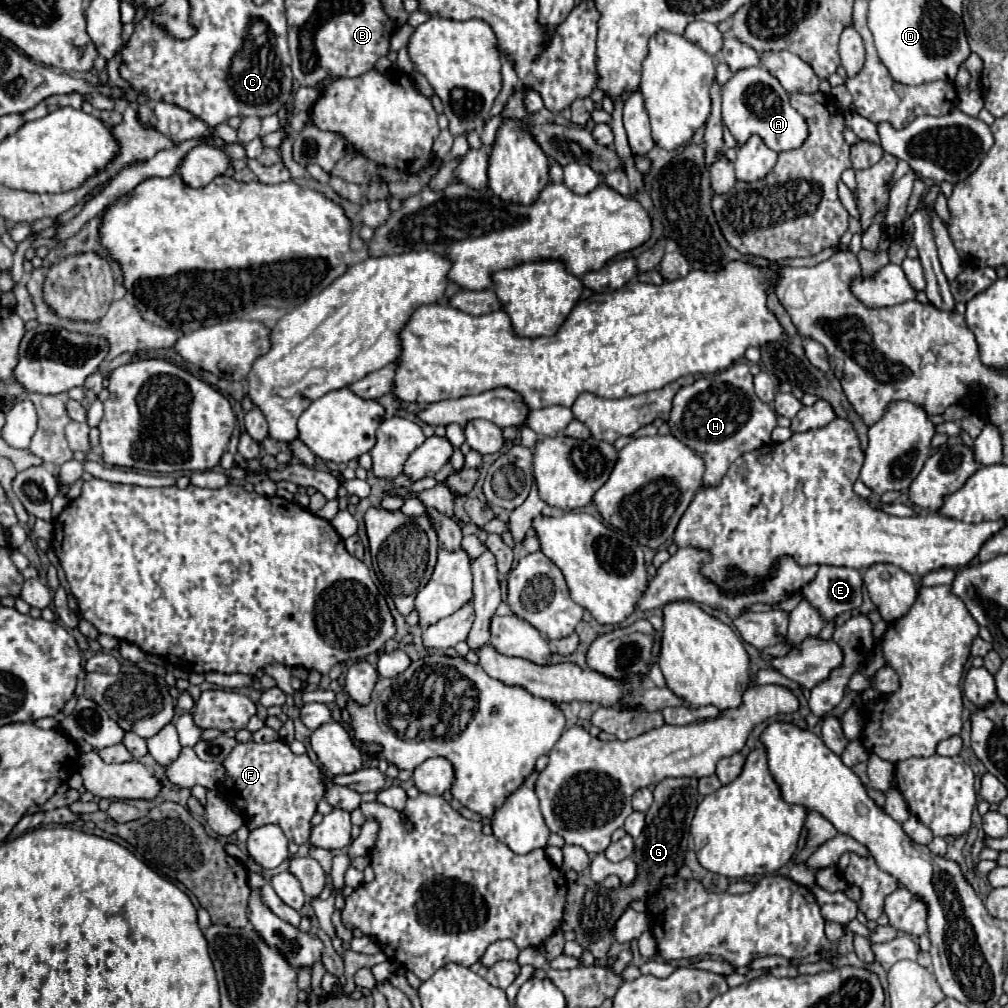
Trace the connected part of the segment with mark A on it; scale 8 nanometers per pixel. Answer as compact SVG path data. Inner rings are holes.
M747 67L725 83L723 87L723 123L735 137L737 147L743 147L751 135L759 135L763 143L775 153L793 151L805 143L809 127L805 117L801 117L789 103L787 91L781 87L777 77L769 75L763 67Z

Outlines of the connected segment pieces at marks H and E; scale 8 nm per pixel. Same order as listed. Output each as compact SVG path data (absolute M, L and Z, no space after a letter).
M739 361L735 365L731 365L729 369L721 371L721 373L713 373L707 377L701 377L699 381L695 381L693 385L687 385L683 389L679 389L679 393L673 399L673 409L671 409L671 433L683 441L685 445L689 445L697 455L703 457L705 461L705 475L703 481L705 485L717 485L723 475L727 473L729 465L743 453L753 451L757 447L769 444L771 442L771 432L774 429L774 412L767 403L763 403L755 391L753 391L753 375L749 373L749 365Z
M821 565L817 577L801 589L825 623L843 613L857 613L863 603L863 579L857 569Z

